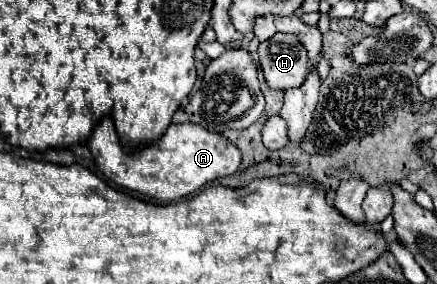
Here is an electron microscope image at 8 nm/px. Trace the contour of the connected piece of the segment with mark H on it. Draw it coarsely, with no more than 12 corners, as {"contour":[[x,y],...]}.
{"contour":[[296,37],[260,43],[258,63],[272,89],[302,85],[312,71]]}

